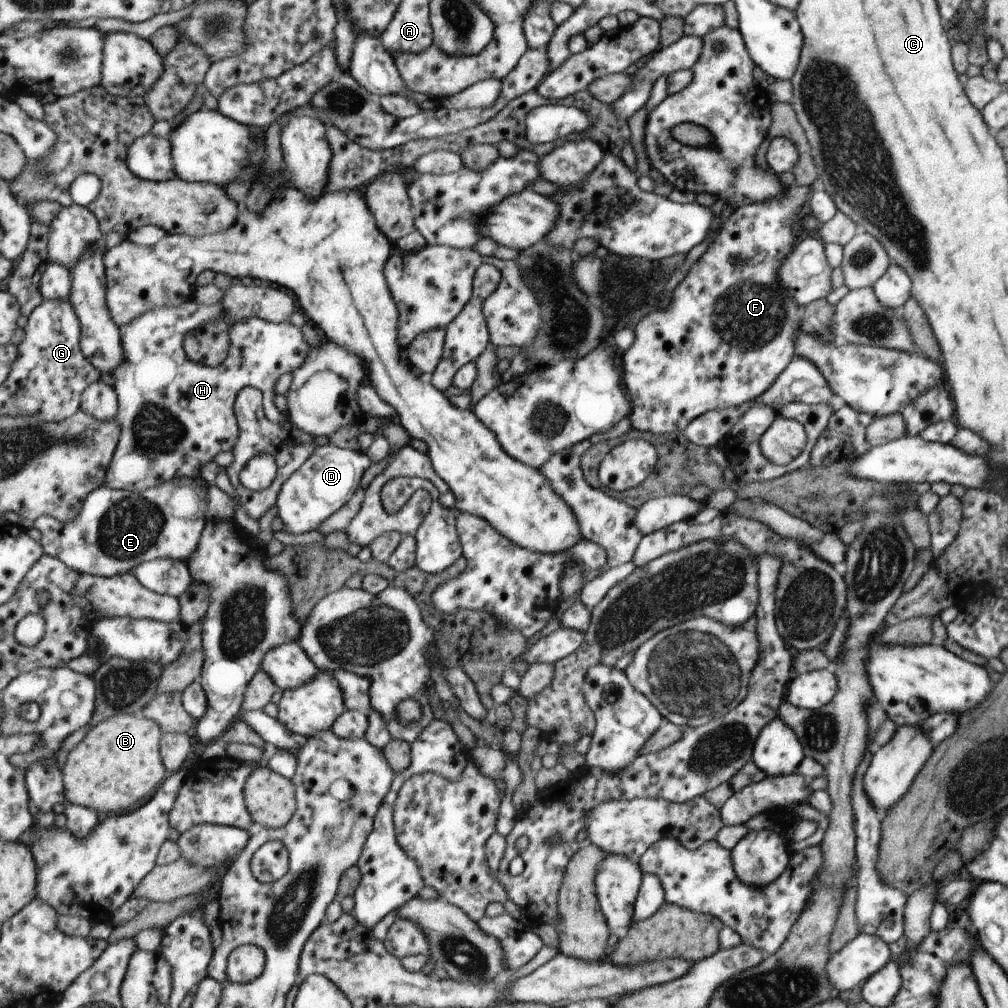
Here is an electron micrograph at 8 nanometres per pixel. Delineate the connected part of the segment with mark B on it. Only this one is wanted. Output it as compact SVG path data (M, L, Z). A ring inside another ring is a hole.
M118 714L96 724L66 758L66 799L103 814L126 814L137 809L166 780L167 769L159 754L159 744L159 722L141 714Z

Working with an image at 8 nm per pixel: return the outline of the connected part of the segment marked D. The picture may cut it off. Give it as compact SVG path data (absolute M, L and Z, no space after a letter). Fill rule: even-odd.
M330 442L323 446L318 445L314 455L282 486L277 499L278 514L287 526L286 532L301 534L318 530L322 523L351 500L365 468L371 463L362 451L339 448Z

